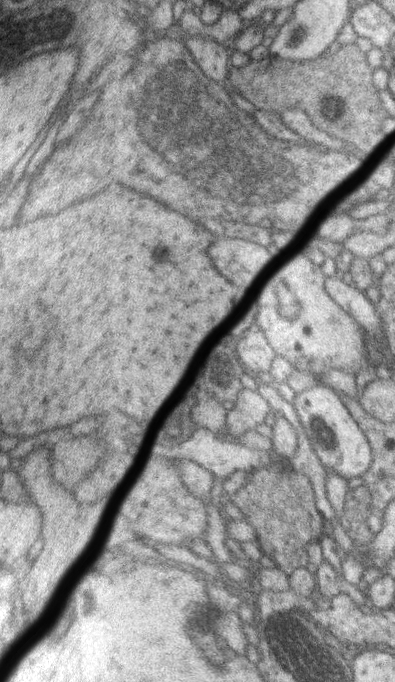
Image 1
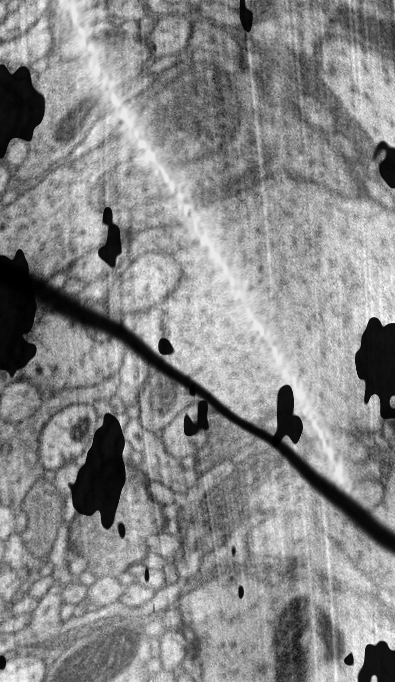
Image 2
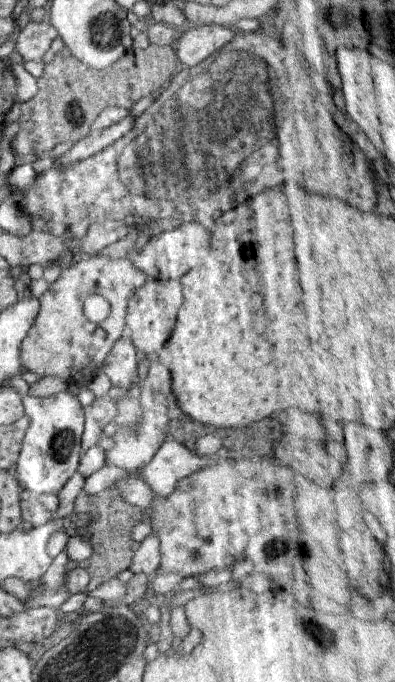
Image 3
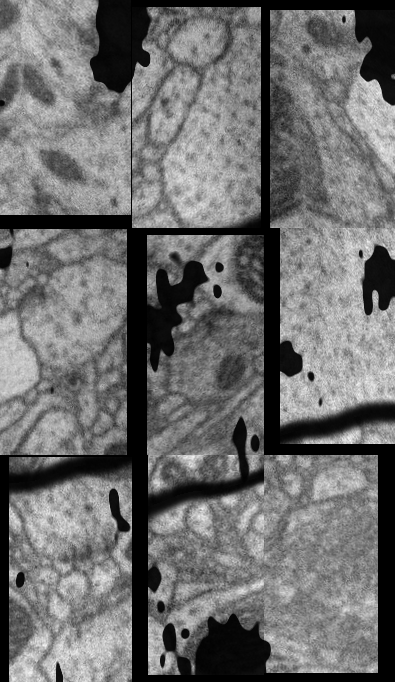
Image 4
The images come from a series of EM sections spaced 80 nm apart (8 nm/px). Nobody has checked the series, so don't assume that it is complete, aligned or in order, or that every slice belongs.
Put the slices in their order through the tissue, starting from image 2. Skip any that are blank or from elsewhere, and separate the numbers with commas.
2, 1, 3, 4

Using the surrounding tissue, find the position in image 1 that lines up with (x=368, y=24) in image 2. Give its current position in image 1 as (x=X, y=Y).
(x=34, y=27)

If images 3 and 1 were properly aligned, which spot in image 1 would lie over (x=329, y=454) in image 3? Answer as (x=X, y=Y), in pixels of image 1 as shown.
(x=78, y=467)

